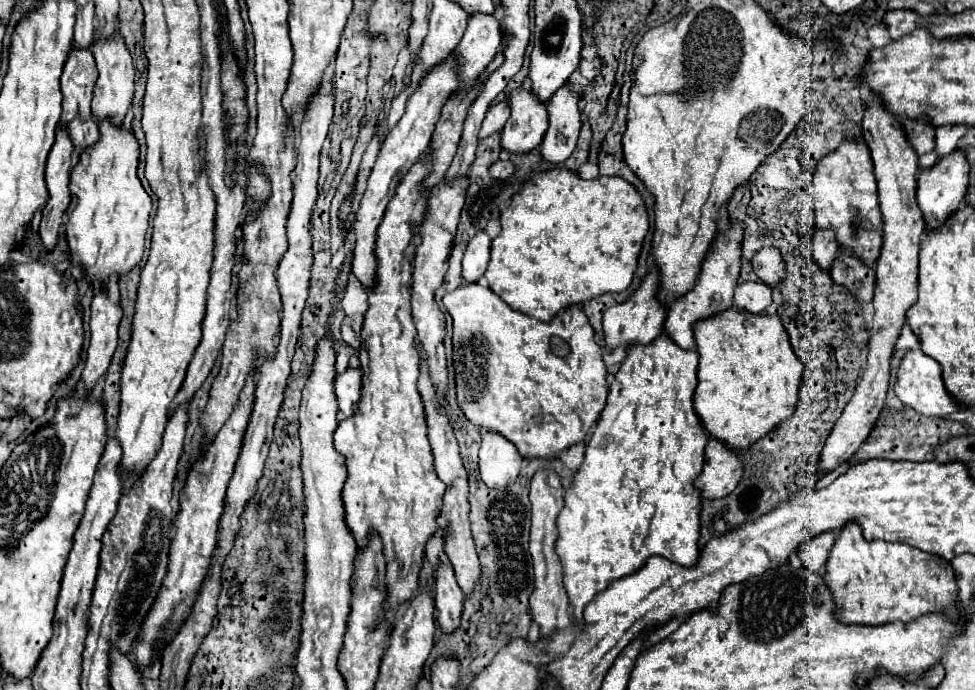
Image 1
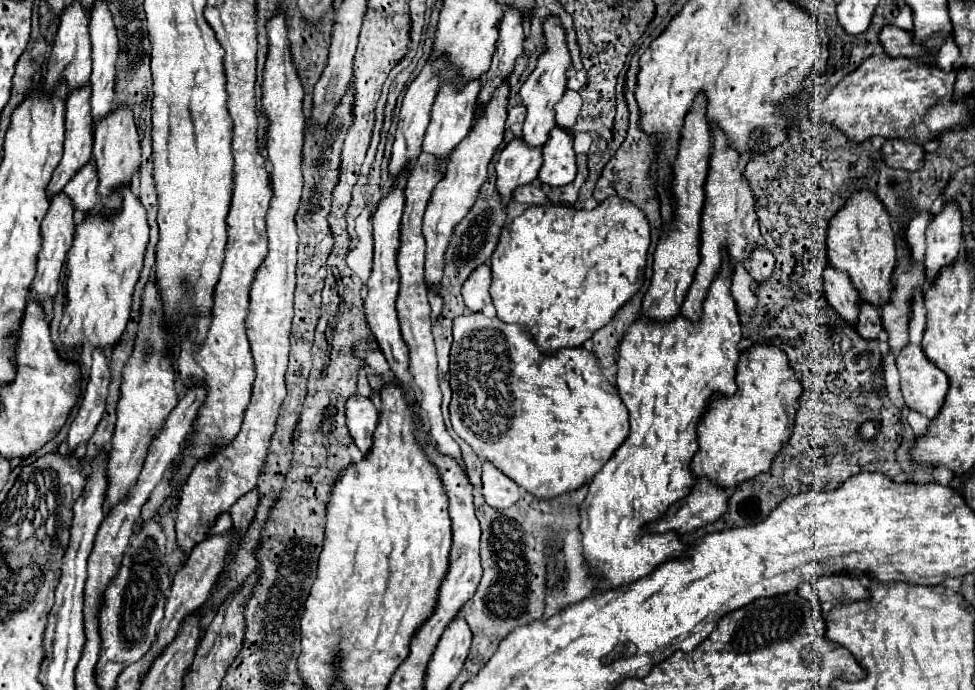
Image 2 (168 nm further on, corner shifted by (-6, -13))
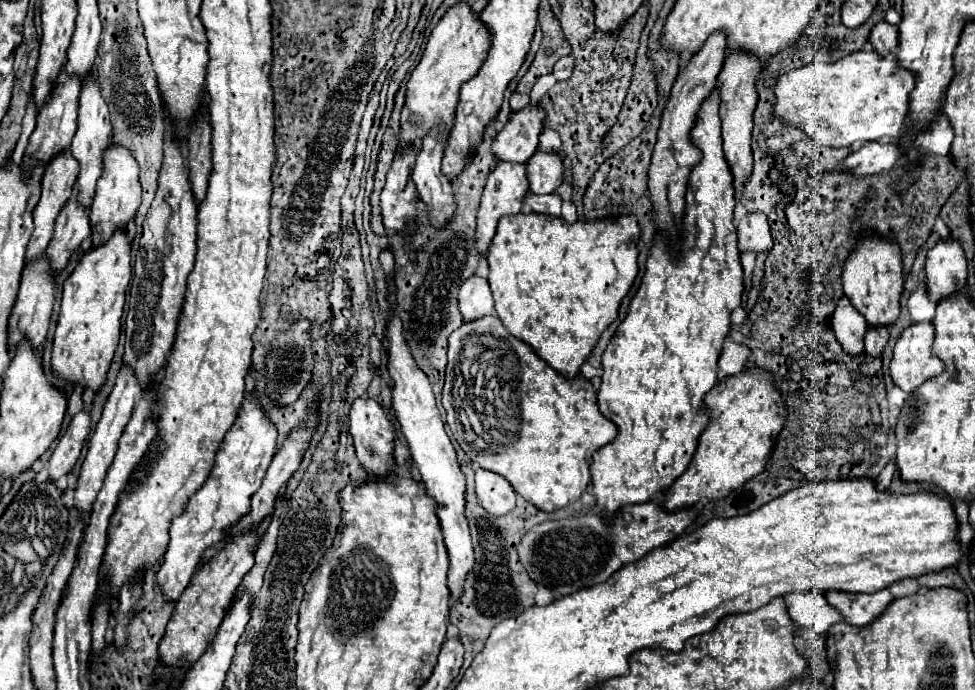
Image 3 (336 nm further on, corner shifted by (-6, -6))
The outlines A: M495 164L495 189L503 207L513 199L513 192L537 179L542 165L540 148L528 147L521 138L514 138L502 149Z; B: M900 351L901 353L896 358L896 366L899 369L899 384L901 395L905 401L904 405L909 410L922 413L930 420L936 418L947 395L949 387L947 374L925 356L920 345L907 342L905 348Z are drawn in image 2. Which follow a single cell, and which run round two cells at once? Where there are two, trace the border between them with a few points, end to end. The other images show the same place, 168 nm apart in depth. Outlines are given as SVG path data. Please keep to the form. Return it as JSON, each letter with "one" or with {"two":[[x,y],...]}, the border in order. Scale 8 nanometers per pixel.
{"A":"one","B":"one"}

